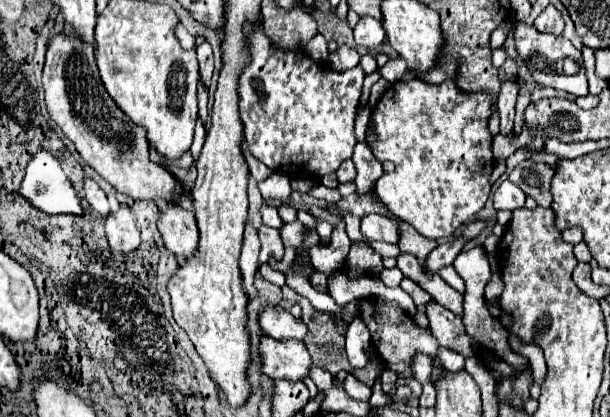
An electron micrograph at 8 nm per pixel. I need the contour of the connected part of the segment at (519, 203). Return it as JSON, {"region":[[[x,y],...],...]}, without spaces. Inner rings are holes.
{"region":[[[503,181],[495,191],[495,209],[509,209],[515,211],[525,205],[525,193],[511,181]]]}

